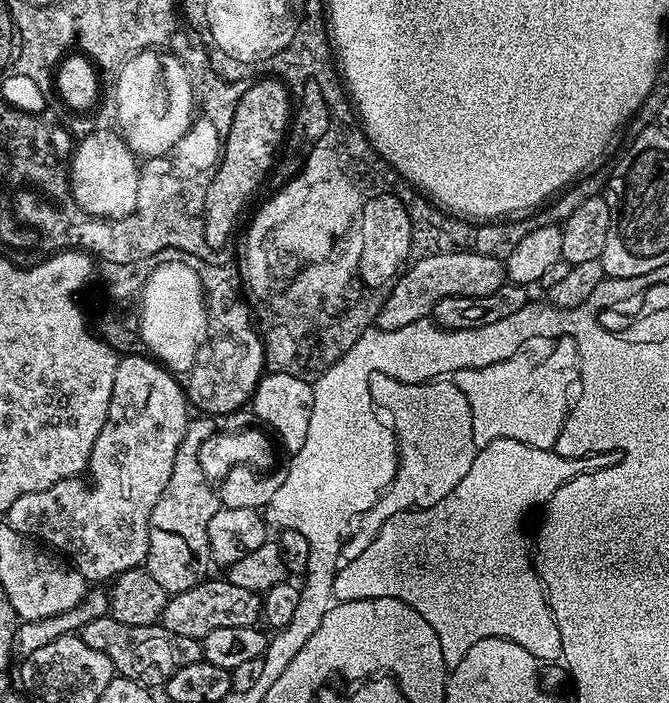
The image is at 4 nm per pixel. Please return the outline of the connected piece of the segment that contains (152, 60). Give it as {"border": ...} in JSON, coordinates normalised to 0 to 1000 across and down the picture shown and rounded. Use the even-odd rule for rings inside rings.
{"border":[[[217,70],[190,81],[170,125],[173,165],[181,175],[179,192],[200,220],[233,225],[256,218],[278,195],[290,166],[286,115],[274,90],[260,78]],[[212,128],[224,128],[224,139],[212,145]]]}

